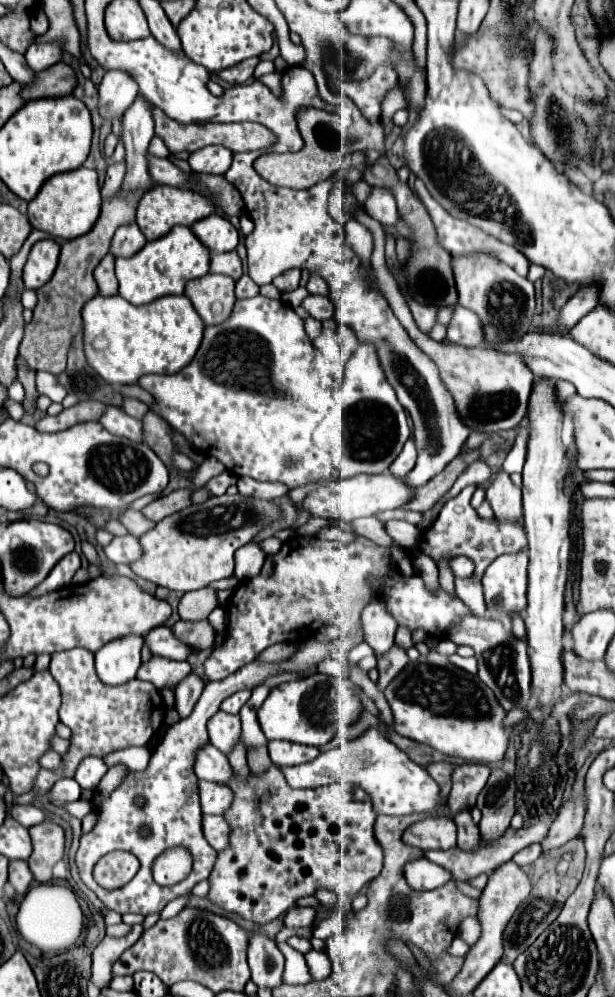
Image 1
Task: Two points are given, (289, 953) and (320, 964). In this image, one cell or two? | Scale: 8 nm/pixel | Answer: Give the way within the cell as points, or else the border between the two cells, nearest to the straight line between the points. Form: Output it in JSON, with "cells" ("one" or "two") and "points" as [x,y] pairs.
{"cells":"two","points":[[305,955],[308,963],[308,968],[312,973],[313,981]]}

